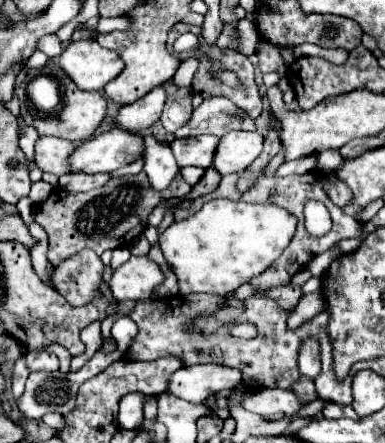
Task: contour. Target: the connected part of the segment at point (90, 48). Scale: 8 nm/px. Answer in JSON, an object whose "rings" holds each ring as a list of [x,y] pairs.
{"rings":[[[77,41],[69,43],[59,55],[59,67],[81,91],[101,91],[123,71],[125,63],[115,51],[103,49],[97,41]]]}

